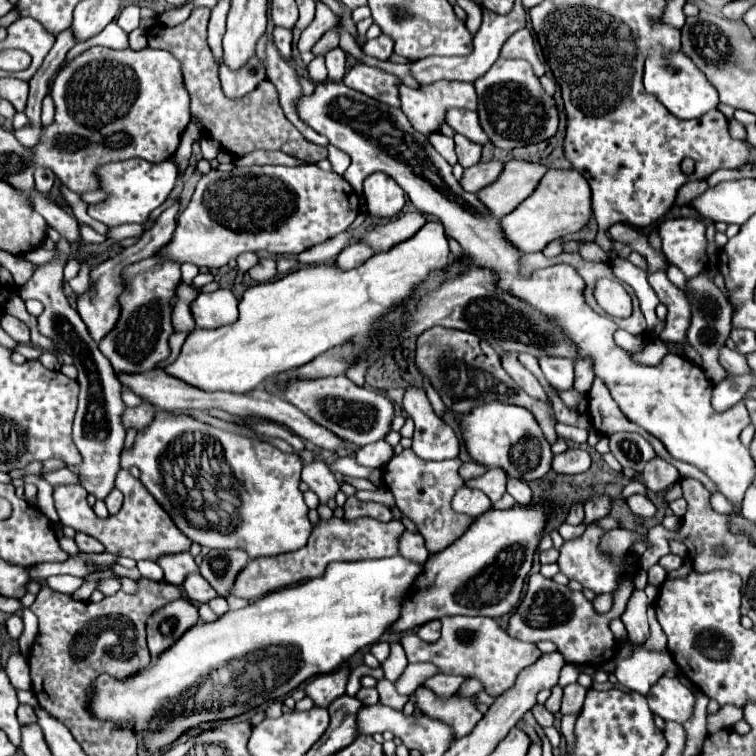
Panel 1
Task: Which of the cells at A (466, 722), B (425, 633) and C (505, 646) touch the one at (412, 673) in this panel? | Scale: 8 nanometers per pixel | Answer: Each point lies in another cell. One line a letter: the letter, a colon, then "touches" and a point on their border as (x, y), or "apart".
A: touches (418, 687)
B: apart
C: touches (428, 661)

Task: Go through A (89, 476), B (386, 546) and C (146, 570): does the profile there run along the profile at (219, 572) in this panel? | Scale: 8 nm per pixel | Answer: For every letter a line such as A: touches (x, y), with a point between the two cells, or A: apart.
A: apart
B: touches (237, 576)
C: apart

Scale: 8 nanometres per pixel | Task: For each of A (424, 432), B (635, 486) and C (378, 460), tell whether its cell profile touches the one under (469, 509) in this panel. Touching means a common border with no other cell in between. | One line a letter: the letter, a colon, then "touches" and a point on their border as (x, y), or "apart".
A: apart
B: apart
C: apart

